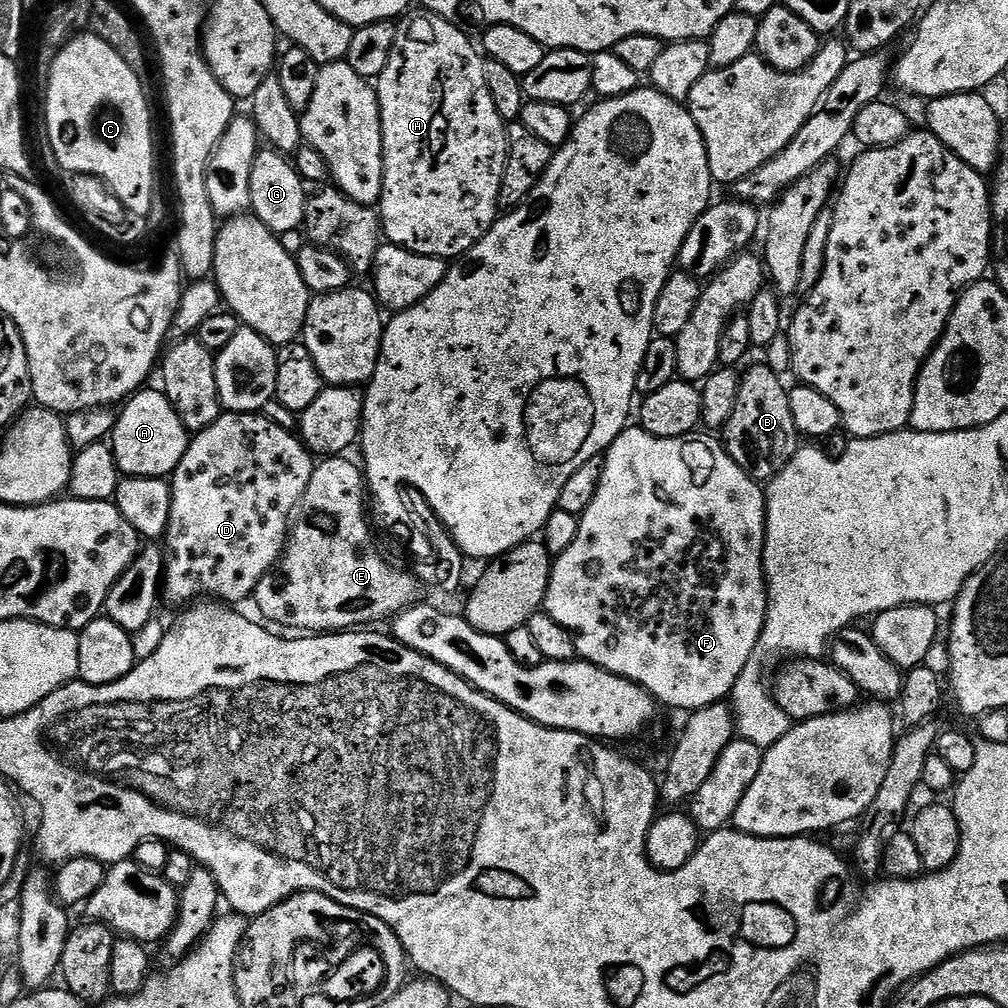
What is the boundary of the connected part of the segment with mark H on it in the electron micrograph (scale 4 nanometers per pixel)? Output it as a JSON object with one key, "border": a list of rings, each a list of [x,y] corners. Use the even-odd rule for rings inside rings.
{"border":[[[424,10],[419,14],[399,21],[390,62],[386,62],[386,70],[382,70],[374,84],[384,139],[384,189],[378,211],[388,235],[387,243],[423,256],[459,258],[498,219],[500,187],[508,157],[508,130],[486,86],[485,57],[478,48],[476,53],[464,33],[467,31],[434,12]]]}

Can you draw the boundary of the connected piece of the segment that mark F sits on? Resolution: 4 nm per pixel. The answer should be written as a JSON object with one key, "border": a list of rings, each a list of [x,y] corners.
{"border":[[[629,426],[618,434],[618,438],[614,438],[614,442],[608,447],[608,451],[603,453],[604,469],[602,470],[602,482],[598,486],[598,494],[594,494],[594,502],[590,502],[590,506],[584,511],[583,516],[579,517],[580,529],[576,535],[576,541],[561,556],[555,557],[550,586],[543,607],[543,611],[554,618],[554,622],[561,624],[567,632],[571,632],[576,637],[576,654],[579,659],[587,660],[589,664],[598,666],[607,672],[613,672],[616,676],[621,676],[623,680],[634,682],[639,688],[647,690],[652,699],[659,702],[663,707],[665,704],[668,708],[681,708],[684,714],[694,713],[699,708],[705,708],[711,704],[719,704],[731,697],[734,682],[738,682],[738,674],[742,674],[742,670],[746,670],[746,662],[750,662],[750,658],[758,646],[760,636],[764,632],[764,623],[768,613],[768,582],[764,578],[764,541],[768,534],[768,505],[766,503],[765,489],[736,465],[734,458],[728,456],[728,450],[723,443],[717,437],[716,440],[712,437],[715,435],[700,435],[689,434],[678,438],[658,438],[642,427]]]}

